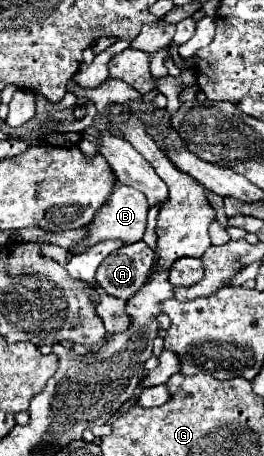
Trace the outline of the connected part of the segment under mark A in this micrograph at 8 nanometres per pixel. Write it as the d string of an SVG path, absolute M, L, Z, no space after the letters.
M132 243L110 253L96 271L96 283L112 297L132 299L146 283L146 271L154 251L144 243Z

